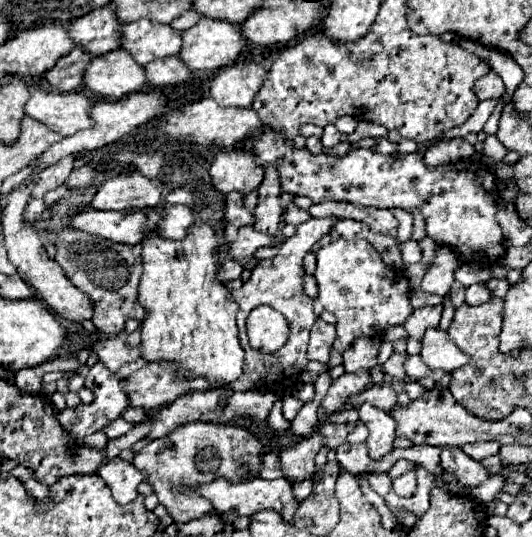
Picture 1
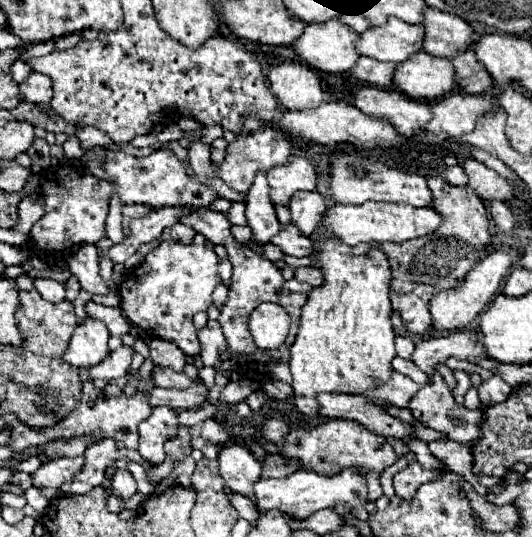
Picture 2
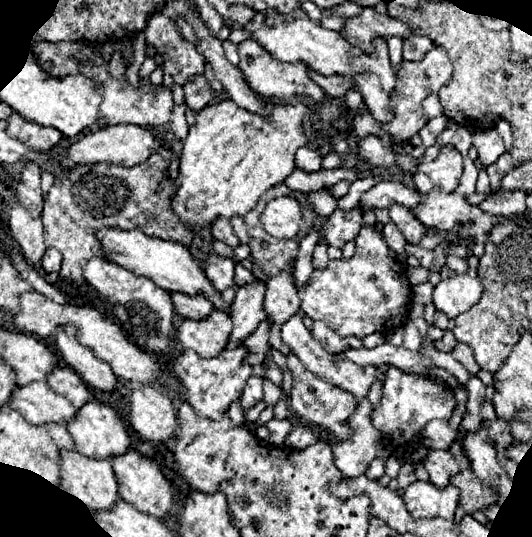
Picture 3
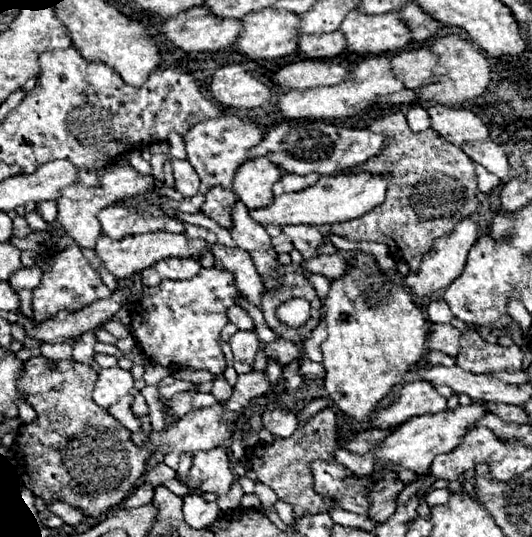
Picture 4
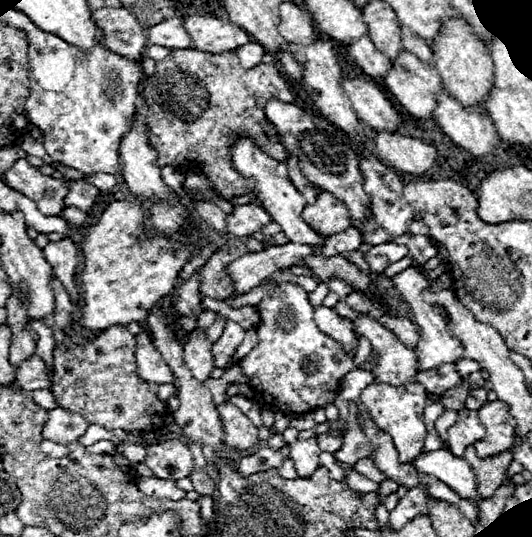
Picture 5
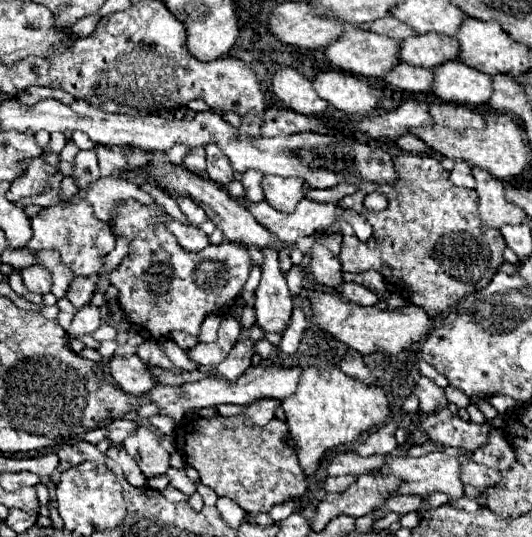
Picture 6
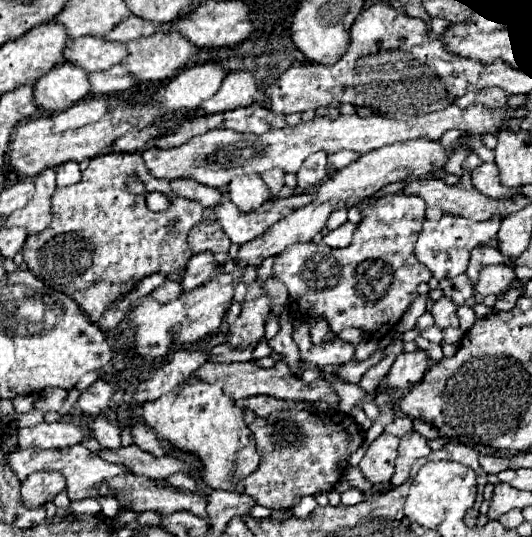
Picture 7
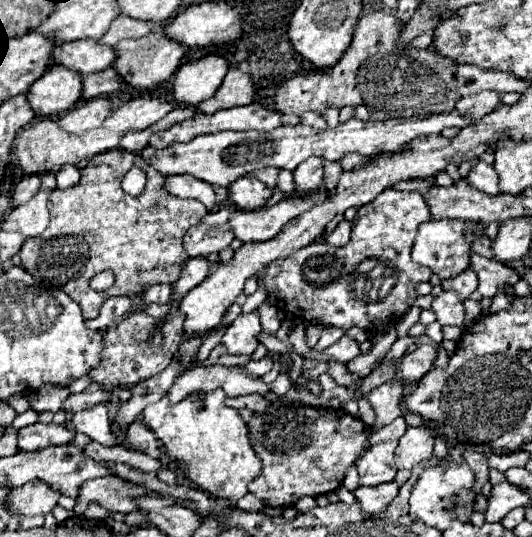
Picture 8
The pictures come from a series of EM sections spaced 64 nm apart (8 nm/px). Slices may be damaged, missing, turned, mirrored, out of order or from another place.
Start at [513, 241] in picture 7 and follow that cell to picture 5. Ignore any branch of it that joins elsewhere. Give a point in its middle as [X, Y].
[457, 475]

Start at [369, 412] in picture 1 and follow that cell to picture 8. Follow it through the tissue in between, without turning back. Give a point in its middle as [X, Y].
[377, 466]

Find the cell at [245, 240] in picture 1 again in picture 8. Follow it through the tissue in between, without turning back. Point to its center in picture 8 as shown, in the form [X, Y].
[196, 270]

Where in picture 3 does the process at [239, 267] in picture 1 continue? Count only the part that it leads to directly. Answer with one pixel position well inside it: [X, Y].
[222, 230]

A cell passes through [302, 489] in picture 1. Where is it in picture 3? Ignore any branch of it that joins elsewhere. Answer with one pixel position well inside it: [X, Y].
[396, 47]

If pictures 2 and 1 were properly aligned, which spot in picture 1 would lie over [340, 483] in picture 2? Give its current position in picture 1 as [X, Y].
[191, 483]

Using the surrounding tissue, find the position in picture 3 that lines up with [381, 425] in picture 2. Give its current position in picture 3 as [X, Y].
[237, 76]

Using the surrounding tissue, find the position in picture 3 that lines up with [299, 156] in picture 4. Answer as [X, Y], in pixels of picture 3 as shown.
[159, 321]

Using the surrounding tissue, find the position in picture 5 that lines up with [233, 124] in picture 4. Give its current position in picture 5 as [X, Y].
[386, 182]

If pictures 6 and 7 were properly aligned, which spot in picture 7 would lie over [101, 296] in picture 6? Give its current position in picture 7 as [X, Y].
[430, 296]

